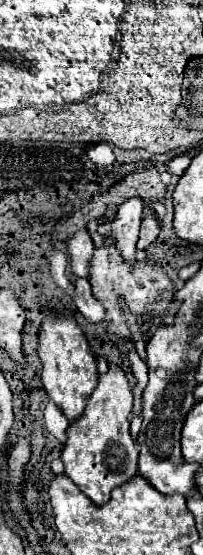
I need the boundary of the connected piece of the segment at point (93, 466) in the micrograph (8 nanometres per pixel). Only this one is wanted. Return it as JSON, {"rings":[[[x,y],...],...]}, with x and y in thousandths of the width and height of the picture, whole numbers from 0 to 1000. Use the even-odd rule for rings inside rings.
{"rings":[[[537,656],[517,674],[488,674],[478,699],[458,703],[419,742],[330,771],[330,796],[300,814],[320,854],[379,879],[468,908],[517,908],[567,876],[596,876],[675,854],[685,811],[635,782],[635,746],[655,732],[645,695],[616,670],[576,656]]]}

